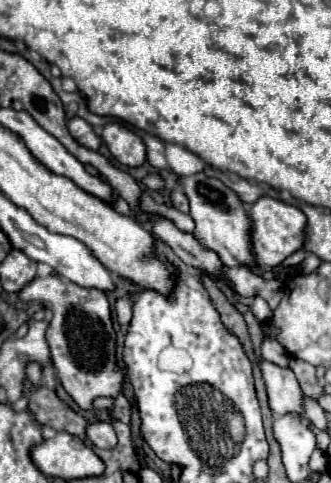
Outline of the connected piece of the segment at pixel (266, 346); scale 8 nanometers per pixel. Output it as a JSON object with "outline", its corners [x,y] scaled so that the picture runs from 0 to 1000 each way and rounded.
{"outline":[[[804,700],[792,708],[792,741],[846,758],[846,762],[870,762],[870,749],[876,749],[876,737],[858,725],[858,716],[834,704],[816,704],[816,700]]]}

